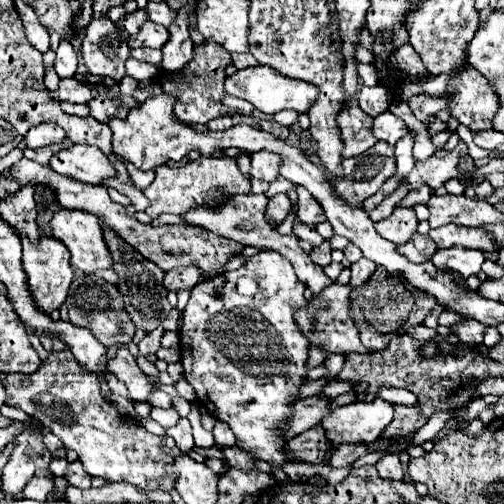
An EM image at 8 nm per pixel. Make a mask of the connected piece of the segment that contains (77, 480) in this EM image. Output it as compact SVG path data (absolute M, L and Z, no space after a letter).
M80 461L68 465L68 469L66 469L66 479L68 479L70 485L80 487L80 489L88 489L88 487L92 485L92 477L90 477L88 473L84 473Z

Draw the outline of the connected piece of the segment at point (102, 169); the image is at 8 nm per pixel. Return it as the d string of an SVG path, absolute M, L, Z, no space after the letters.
M74 145L56 153L50 159L50 169L90 185L102 185L106 179L116 177L116 169L110 159L92 145Z

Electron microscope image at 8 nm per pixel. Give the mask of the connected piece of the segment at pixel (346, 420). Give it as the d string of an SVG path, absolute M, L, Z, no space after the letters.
M376 397L374 401L356 401L334 409L328 417L324 417L322 427L326 429L326 437L334 445L360 441L372 443L388 427L392 413L394 405Z

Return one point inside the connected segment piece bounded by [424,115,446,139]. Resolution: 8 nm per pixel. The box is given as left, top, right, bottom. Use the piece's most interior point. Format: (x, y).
(433, 125)

